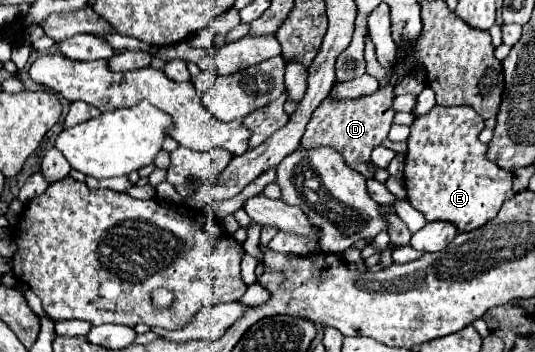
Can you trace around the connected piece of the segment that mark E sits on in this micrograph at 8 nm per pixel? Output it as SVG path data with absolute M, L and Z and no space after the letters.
M434 106L428 114L416 116L412 122L412 134L408 138L406 152L406 170L404 170L404 186L408 192L408 202L420 210L428 222L432 220L448 220L458 226L460 232L474 230L484 226L490 218L494 218L504 204L514 196L512 190L512 172L502 170L494 162L486 158L486 144L478 140L478 134L484 128L484 120L470 106Z

